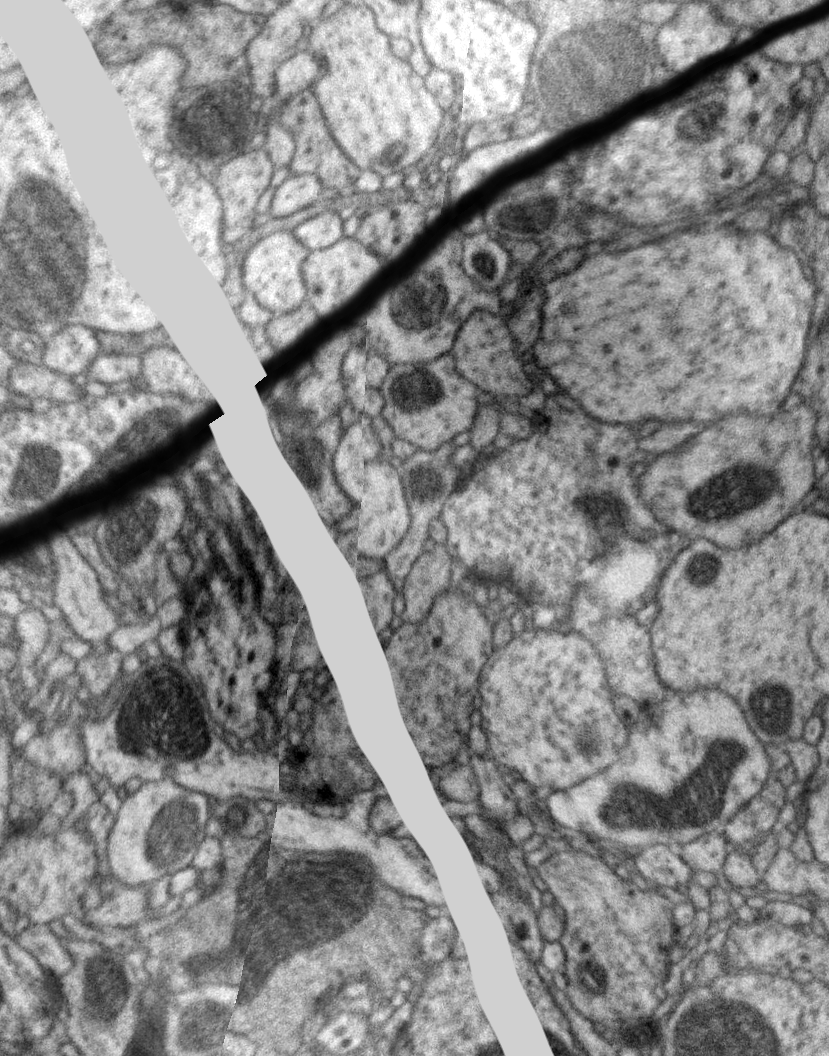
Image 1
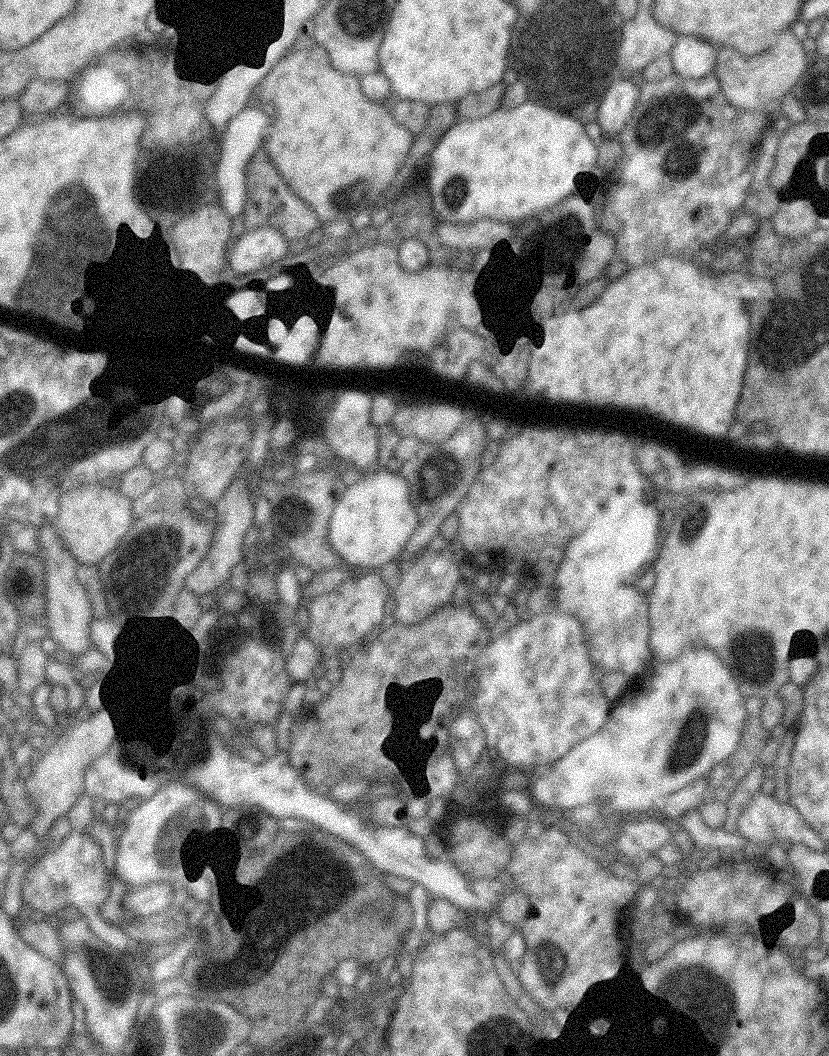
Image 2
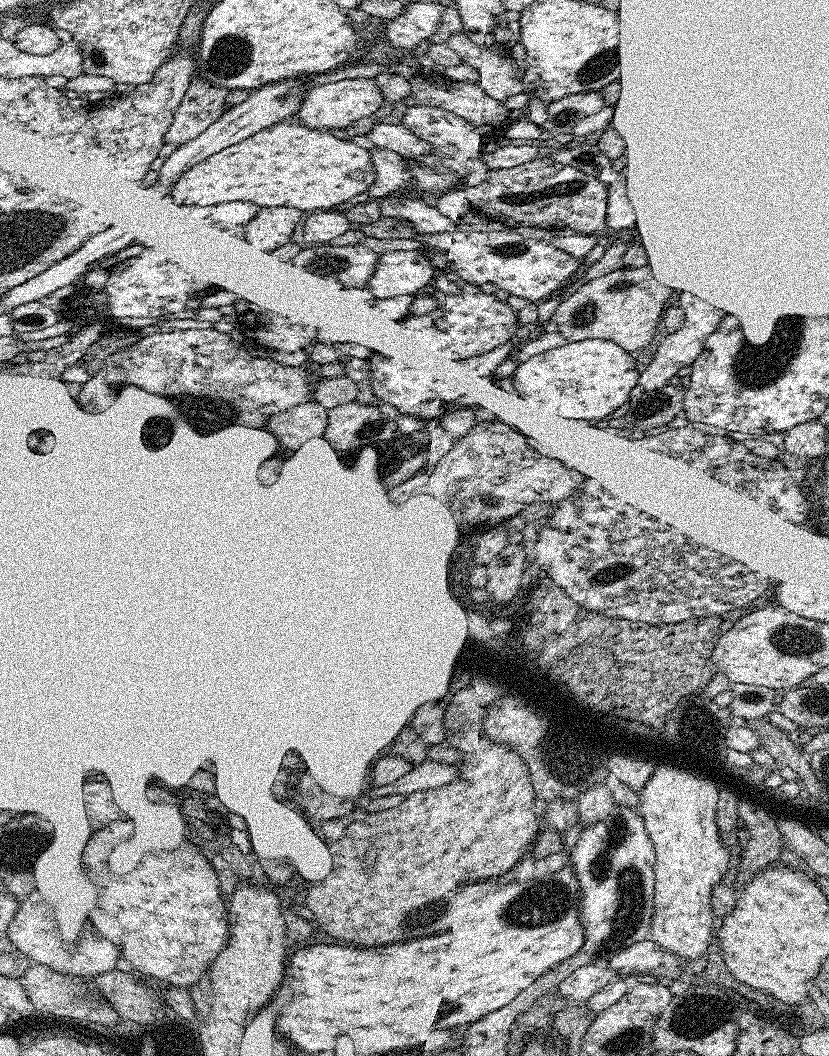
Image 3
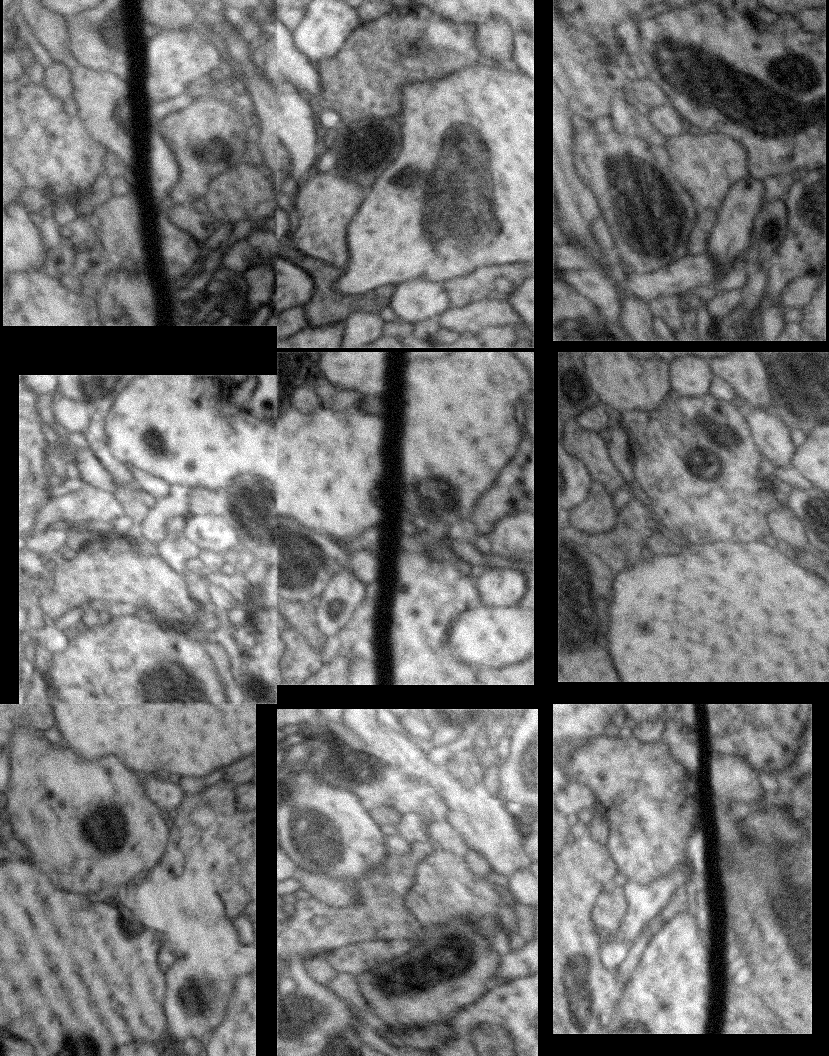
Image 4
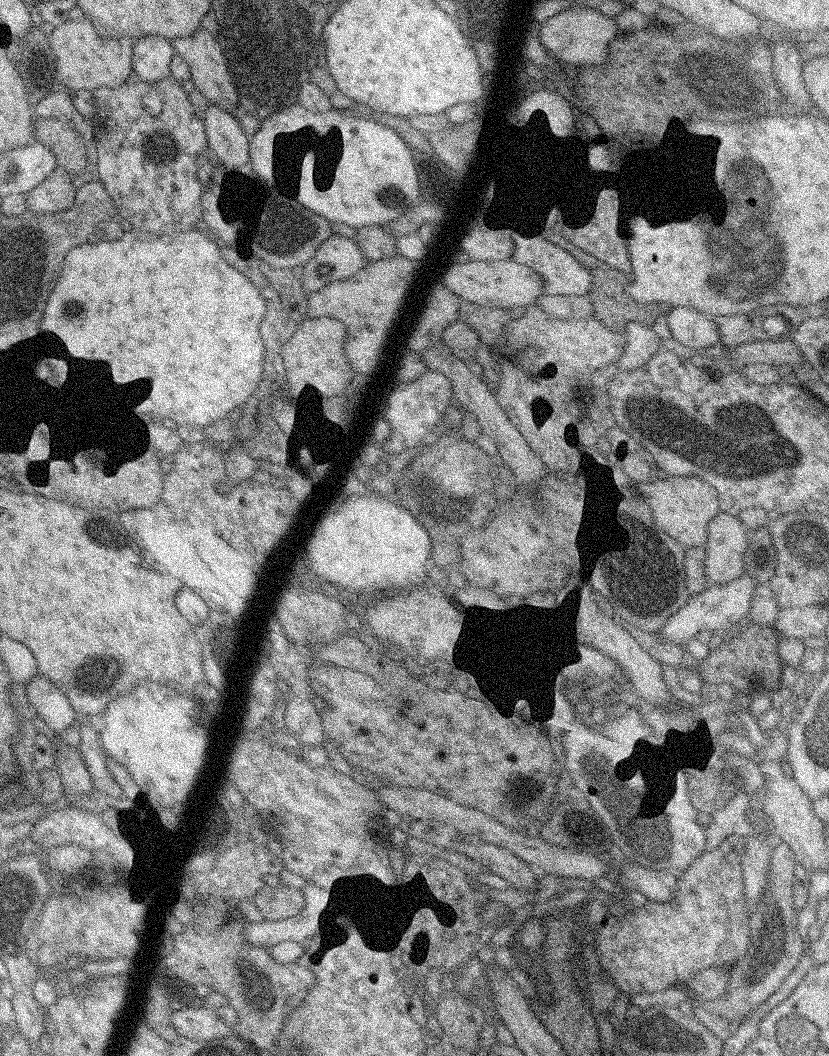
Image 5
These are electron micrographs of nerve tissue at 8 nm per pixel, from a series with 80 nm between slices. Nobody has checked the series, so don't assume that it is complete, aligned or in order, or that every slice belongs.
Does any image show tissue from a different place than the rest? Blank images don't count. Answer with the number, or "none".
3

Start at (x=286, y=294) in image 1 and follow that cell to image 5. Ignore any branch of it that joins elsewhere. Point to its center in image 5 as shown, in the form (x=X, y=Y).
(x=567, y=278)

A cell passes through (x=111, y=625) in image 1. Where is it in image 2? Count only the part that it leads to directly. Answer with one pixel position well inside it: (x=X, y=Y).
(x=68, y=615)

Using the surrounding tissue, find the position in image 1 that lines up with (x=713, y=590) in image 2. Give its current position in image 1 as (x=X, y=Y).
(x=724, y=643)

